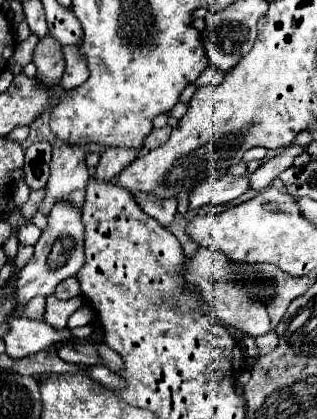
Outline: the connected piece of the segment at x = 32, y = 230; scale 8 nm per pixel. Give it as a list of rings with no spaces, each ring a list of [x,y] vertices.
[[[31,222],[21,226],[19,232],[17,232],[19,244],[23,244],[23,246],[33,246],[39,240],[39,236],[41,236],[41,230],[35,224],[31,224]]]

